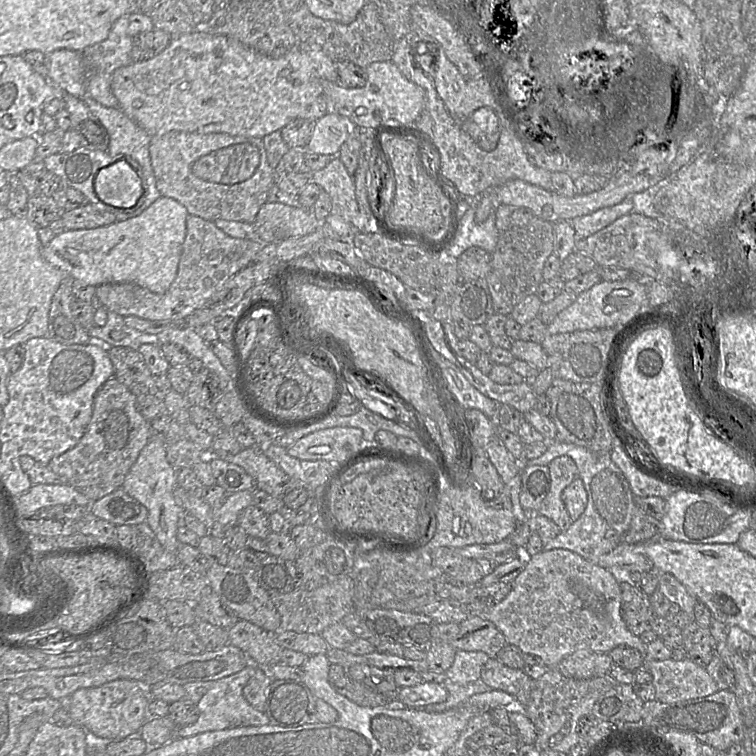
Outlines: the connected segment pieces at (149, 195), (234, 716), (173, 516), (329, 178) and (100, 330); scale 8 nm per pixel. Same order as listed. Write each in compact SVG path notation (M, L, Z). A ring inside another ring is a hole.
M85 93L83 98L81 98L85 104L89 107L90 111L94 116L96 116L103 126L106 128L109 135L109 145L107 152L110 156L117 157L130 157L140 165L142 172L142 179L144 182L145 195L139 201L139 203L130 209L124 209L123 212L114 214L116 216L117 222L125 221L127 219L133 218L140 215L145 209L147 209L153 202L161 197L161 193L156 187L155 175L153 172L153 167L151 164L151 158L149 153L149 146L152 136L148 134L144 129L142 129L137 123L132 119L127 117L123 111L118 108L109 108L101 105L95 101L88 93Z
M251 663L243 670L216 680L203 697L197 702L198 719L191 725L178 727L177 737L189 737L208 731L218 731L234 727L263 726L269 724L264 712L251 706L243 696L243 688L253 676L256 665Z
M153 437L141 450L122 484L122 489L147 509L147 523L158 542L168 551L176 552L179 547L178 528L182 525L183 509L175 499L177 469L167 459L167 444Z
M338 155L333 156L324 168L313 172L311 181L318 184L331 198L331 211L321 222L326 222L338 236L338 239L351 239L354 234L352 220L358 214L359 205L356 199L353 176L347 171Z
M107 311L107 322L102 327L92 327L88 331L92 341L106 347L126 347L138 350L143 344L158 344L159 337L140 332L128 327L124 323L124 317Z

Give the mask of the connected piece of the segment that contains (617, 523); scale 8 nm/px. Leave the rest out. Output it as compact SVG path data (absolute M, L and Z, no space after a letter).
M555 440L548 442L548 448L539 458L526 460L522 465L546 465L559 456L572 458L578 469L578 477L583 481L588 501L583 514L557 537L544 542L543 551L567 549L591 563L613 550L622 542L634 515L635 497L622 471L613 463L610 454L595 454L591 450L571 443Z

